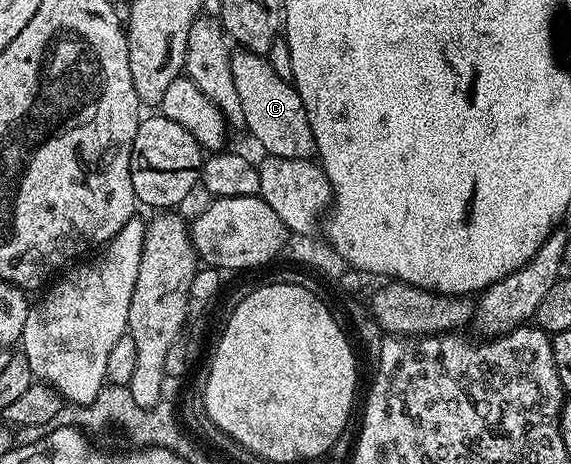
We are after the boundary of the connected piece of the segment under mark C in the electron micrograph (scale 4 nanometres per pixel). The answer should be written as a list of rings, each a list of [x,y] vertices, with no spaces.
[[[236,48],[232,52],[231,70],[233,83],[237,86],[237,99],[241,99],[242,124],[247,124],[256,143],[264,149],[262,152],[272,157],[302,161],[314,158],[315,140],[309,127],[309,115],[294,84],[281,79],[264,54],[251,53],[248,49]]]

